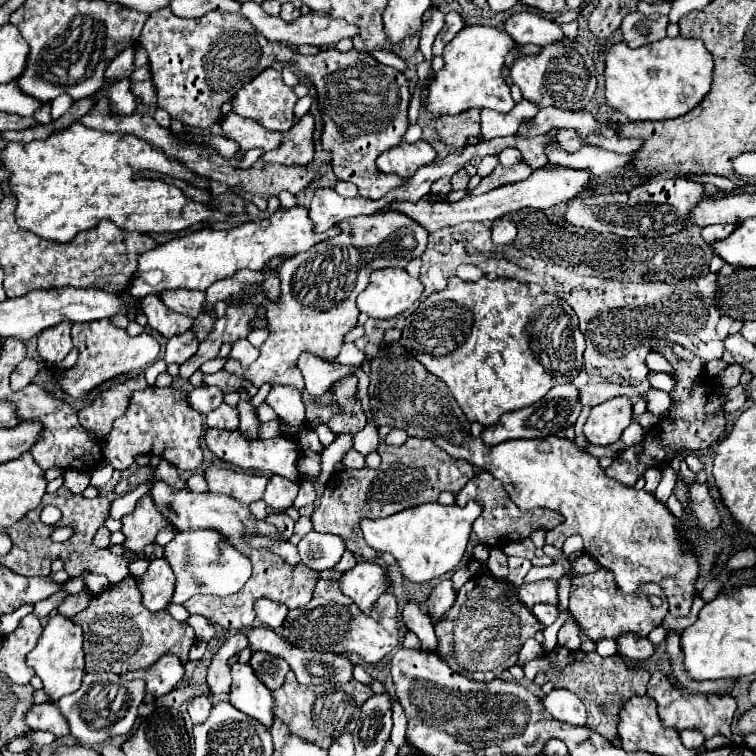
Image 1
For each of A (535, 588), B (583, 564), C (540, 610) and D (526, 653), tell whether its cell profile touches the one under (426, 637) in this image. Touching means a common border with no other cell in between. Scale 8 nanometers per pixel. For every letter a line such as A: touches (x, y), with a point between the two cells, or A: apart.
A: apart
B: apart
C: apart
D: apart

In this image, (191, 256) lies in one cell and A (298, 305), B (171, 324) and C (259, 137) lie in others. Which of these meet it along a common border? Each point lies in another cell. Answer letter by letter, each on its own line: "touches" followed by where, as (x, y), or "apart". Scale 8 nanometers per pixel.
A: touches (317, 242)
B: touches (149, 295)
C: apart

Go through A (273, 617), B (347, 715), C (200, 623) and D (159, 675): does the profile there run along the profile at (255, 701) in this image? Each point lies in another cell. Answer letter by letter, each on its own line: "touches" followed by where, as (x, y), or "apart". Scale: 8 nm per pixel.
A: apart
B: touches (273, 704)
C: apart
D: apart

